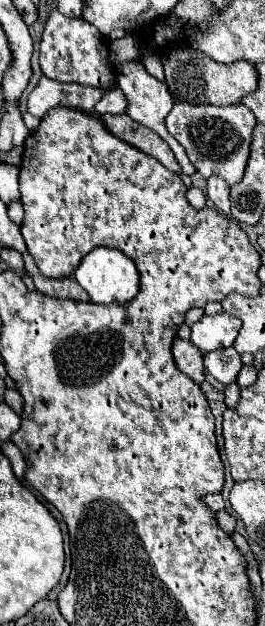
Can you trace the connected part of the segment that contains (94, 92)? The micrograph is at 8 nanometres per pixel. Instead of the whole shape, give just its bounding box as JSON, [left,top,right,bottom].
[27,77,105,117]

